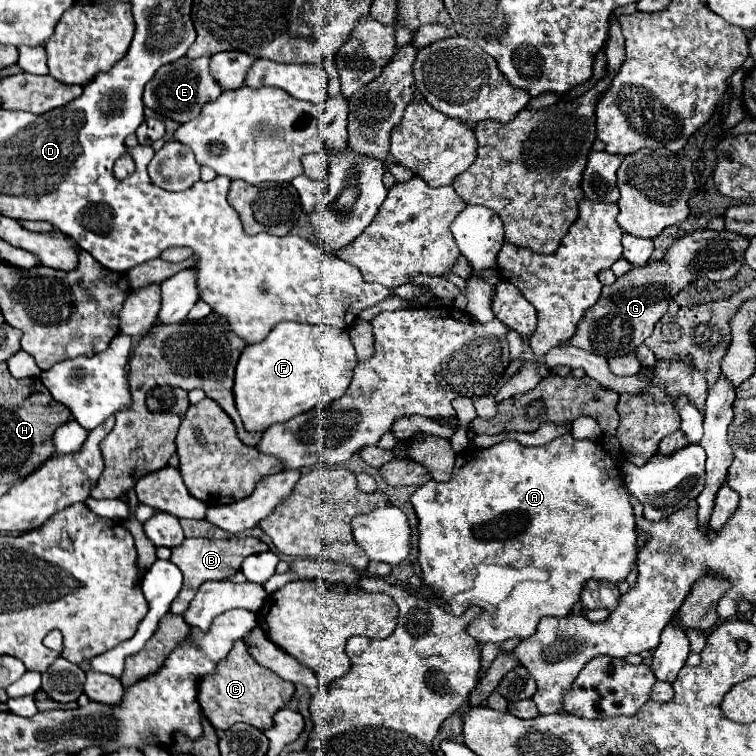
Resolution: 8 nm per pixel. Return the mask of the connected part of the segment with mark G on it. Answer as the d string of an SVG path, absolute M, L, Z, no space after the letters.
M694 231L674 241L660 261L648 263L644 267L634 267L612 285L602 289L602 295L594 307L590 307L578 323L578 329L570 341L562 345L574 345L592 351L604 359L634 353L642 345L656 321L668 311L666 299L672 299L678 291L692 285L696 279L706 277L710 281L732 279L744 263L744 251L748 249L748 239L734 235L730 231Z

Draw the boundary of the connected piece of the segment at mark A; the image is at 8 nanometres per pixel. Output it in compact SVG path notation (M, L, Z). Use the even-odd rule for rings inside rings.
M566 433L558 439L554 439L552 443L540 445L540 447L522 447L516 441L502 441L488 449L470 447L462 453L464 455L456 457L456 467L452 471L450 481L446 481L446 483L428 481L416 489L416 493L412 495L410 501L420 519L420 523L418 523L418 533L420 533L418 563L422 567L424 583L451 606L451 612L456 616L462 615L472 605L485 610L485 613L466 627L466 631L476 641L502 643L502 641L514 639L514 637L516 639L530 637L536 633L536 625L542 617L566 617L572 611L574 603L580 599L580 593L588 579L598 579L598 581L608 581L608 583L626 581L626 577L630 575L630 571L636 565L636 555L638 555L636 523L634 523L634 513L632 513L632 507L628 501L630 495L620 477L620 469L616 467L616 463L610 459L610 455L604 451L604 447L600 443L588 441L588 439L576 441L576 439L572 439L570 433Z

